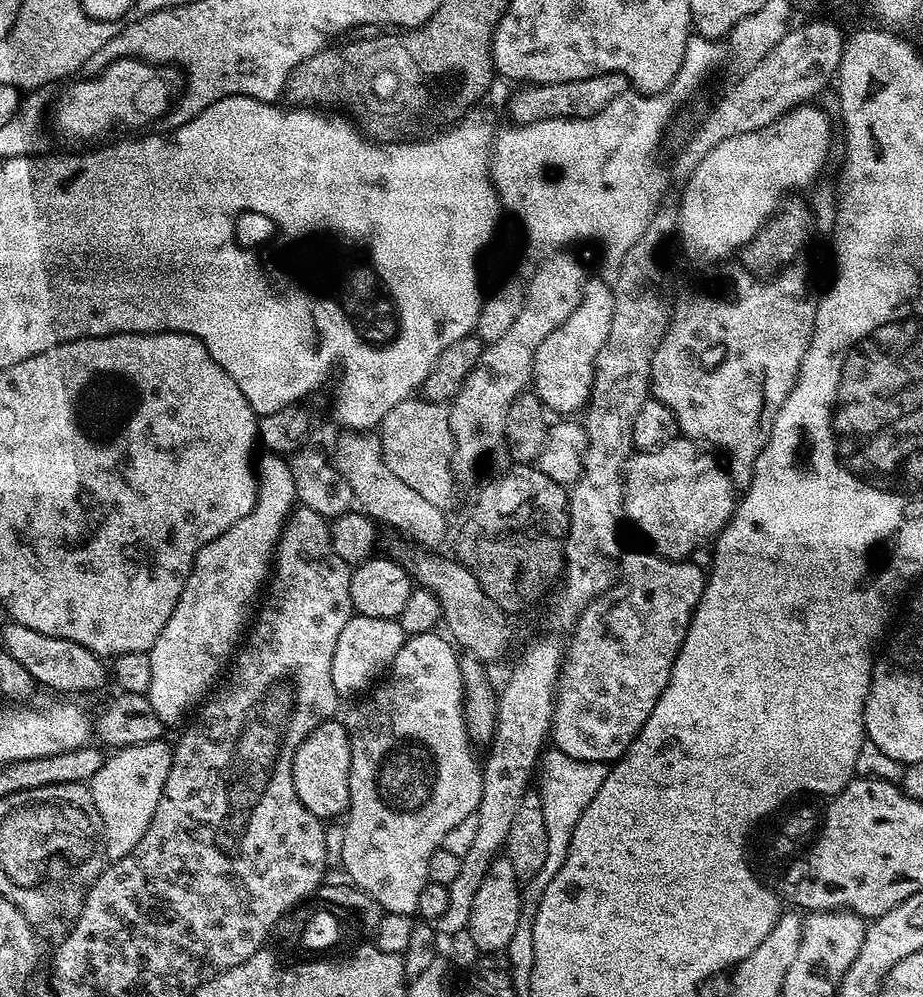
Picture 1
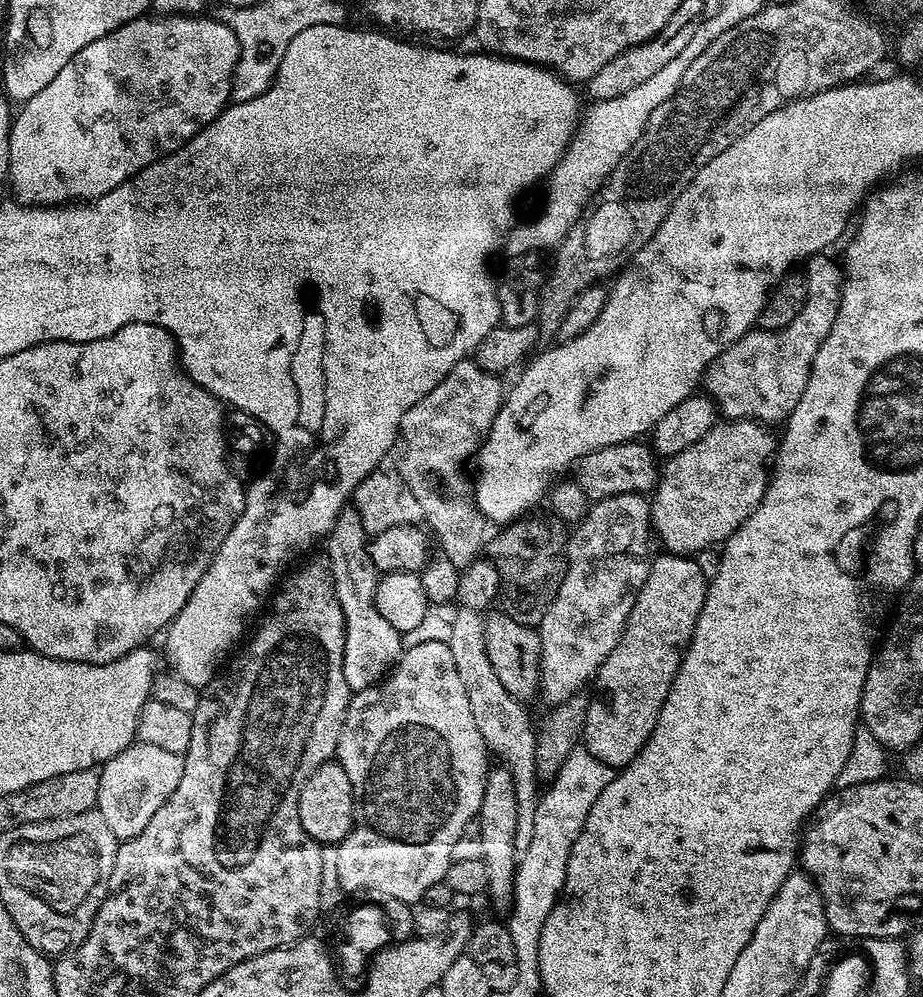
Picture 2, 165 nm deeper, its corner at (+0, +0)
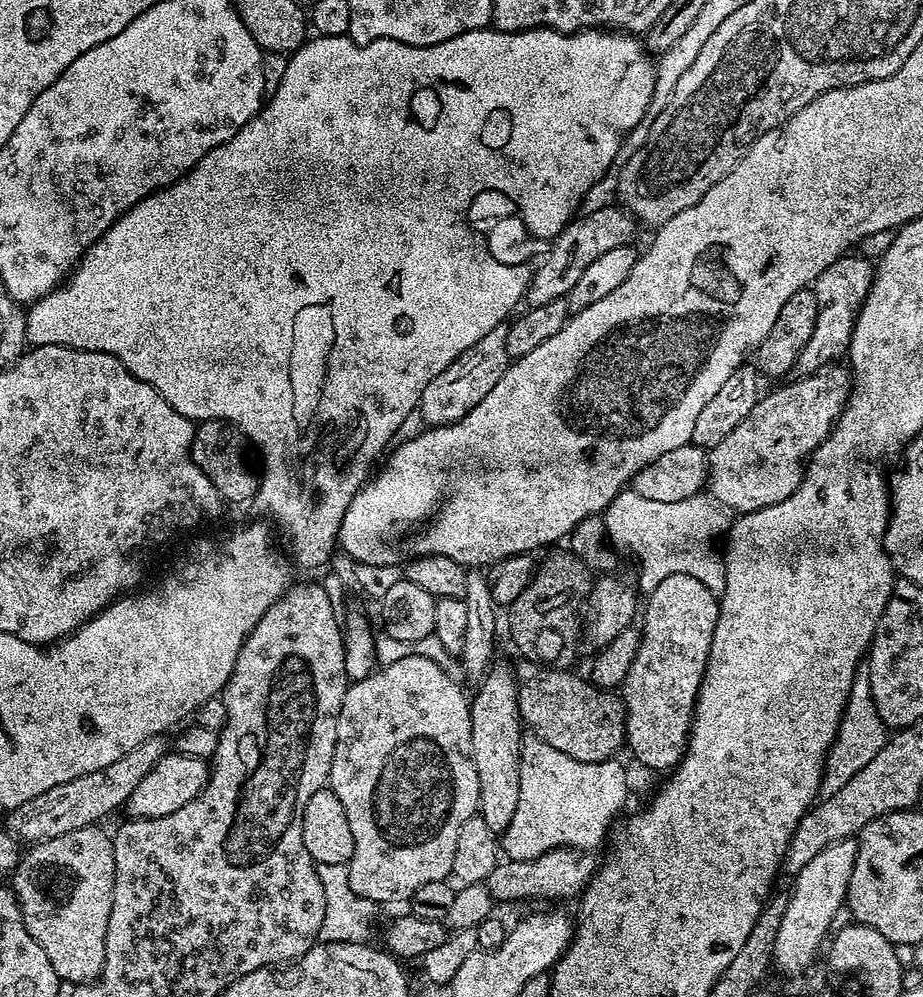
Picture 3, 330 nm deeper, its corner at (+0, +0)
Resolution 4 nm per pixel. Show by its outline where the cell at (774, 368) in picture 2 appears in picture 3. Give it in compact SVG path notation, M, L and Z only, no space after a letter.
M845 254L837 258L817 278L814 285L818 302L818 318L814 322L814 334L810 334L810 342L806 342L802 354L798 354L795 371L800 376L809 376L818 370L829 367L833 362L845 355L850 346L850 338L854 330L856 315L860 312L862 302L872 285L874 264L859 254Z

